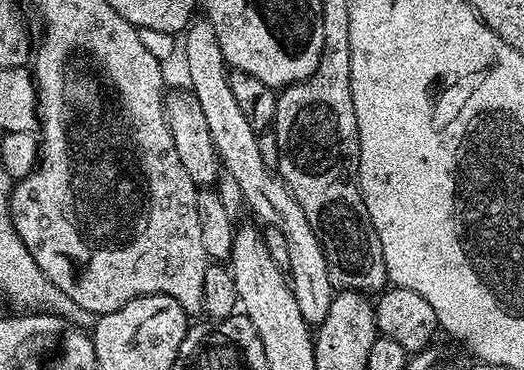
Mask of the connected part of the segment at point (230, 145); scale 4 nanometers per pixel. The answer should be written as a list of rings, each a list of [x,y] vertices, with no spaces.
[[[200,19],[200,22],[193,22],[187,28],[185,37],[184,55],[190,79],[188,83],[191,92],[200,100],[200,107],[203,108],[204,119],[208,122],[209,134],[212,135],[221,166],[239,183],[247,208],[252,213],[254,211],[265,226],[276,227],[282,232],[290,260],[287,267],[288,280],[296,303],[299,304],[300,313],[306,322],[319,325],[328,315],[334,294],[319,237],[284,180],[275,170],[268,168],[261,158],[259,134],[248,123],[244,111],[233,96],[232,87],[228,85],[228,66],[215,37],[213,25]]]

